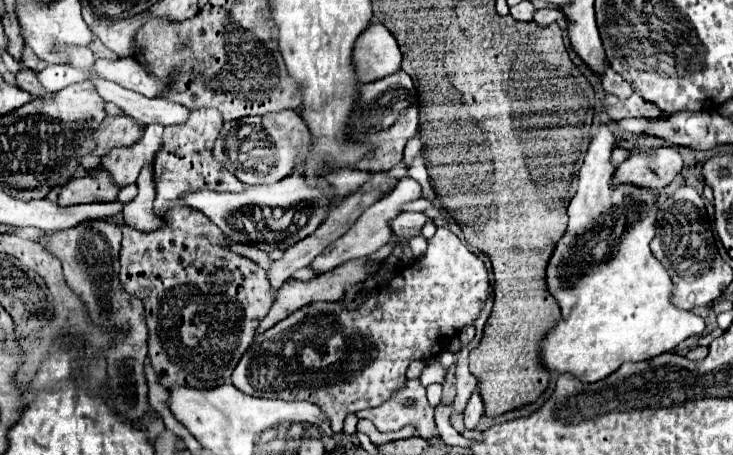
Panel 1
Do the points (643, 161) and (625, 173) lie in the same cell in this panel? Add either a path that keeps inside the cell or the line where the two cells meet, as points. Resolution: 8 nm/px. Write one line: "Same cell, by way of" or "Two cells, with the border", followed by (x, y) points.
Same cell, by way of (633, 165)

